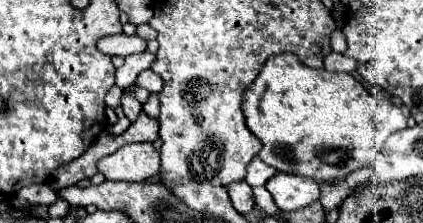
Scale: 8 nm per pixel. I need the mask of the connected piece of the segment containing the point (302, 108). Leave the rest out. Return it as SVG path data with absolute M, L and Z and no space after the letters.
M295 54L271 56L255 82L245 90L243 114L247 128L261 140L263 148L257 154L265 164L273 166L279 172L299 174L315 178L317 182L339 182L349 172L359 170L369 164L371 152L375 152L387 136L399 132L407 126L405 116L393 102L381 92L381 98L365 90L351 74L347 72L327 72L325 68L309 68L301 64Z

